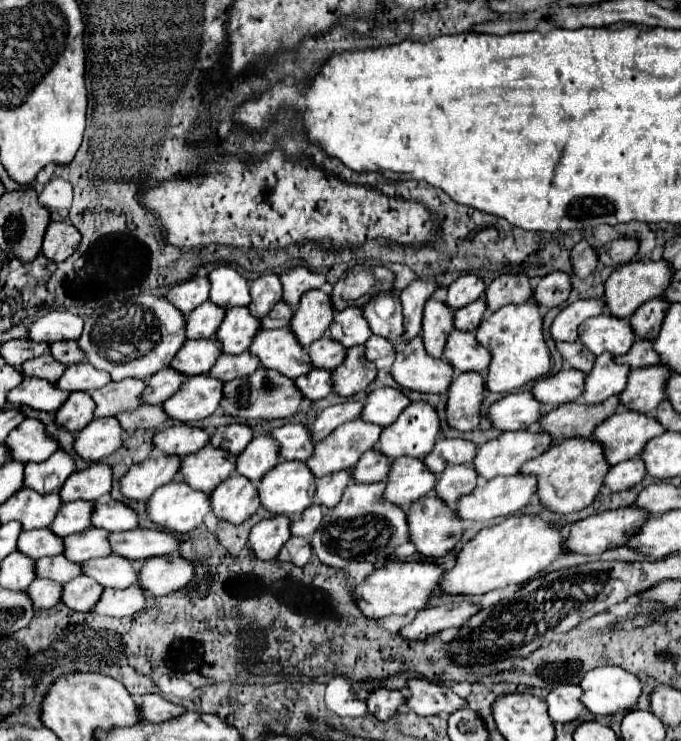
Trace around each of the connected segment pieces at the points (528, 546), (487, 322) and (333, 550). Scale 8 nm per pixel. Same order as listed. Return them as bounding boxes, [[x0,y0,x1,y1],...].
[[440,515,564,595],[476,301,552,393],[312,483,410,569]]

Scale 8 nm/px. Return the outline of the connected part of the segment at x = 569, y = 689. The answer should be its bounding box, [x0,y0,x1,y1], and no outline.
[546,685,584,723]

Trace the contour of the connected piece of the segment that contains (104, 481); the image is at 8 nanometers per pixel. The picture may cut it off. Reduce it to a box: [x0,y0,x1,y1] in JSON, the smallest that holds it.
[60,463,112,501]

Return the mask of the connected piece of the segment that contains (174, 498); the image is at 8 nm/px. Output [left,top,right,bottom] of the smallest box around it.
[148,481,210,533]

